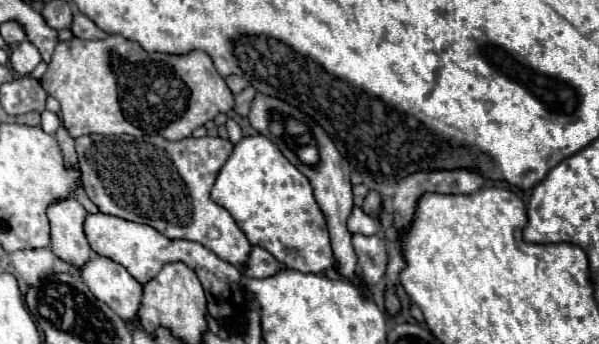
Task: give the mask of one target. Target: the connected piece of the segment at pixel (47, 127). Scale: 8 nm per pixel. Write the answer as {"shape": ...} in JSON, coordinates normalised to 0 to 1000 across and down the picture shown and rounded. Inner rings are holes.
{"shape":[[[73,320],[73,326],[70,326],[70,378],[73,378],[77,390],[93,390],[97,372],[100,372],[100,343],[97,343],[90,326]]]}

